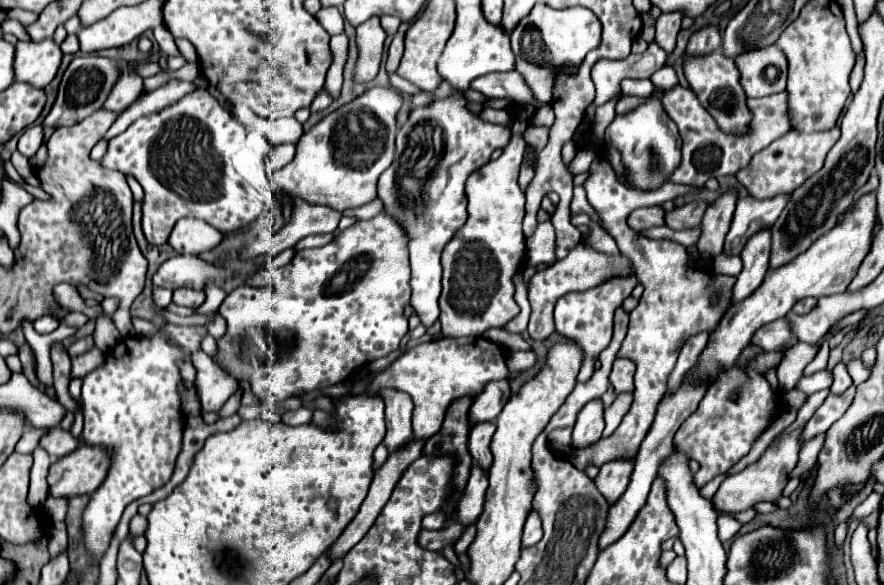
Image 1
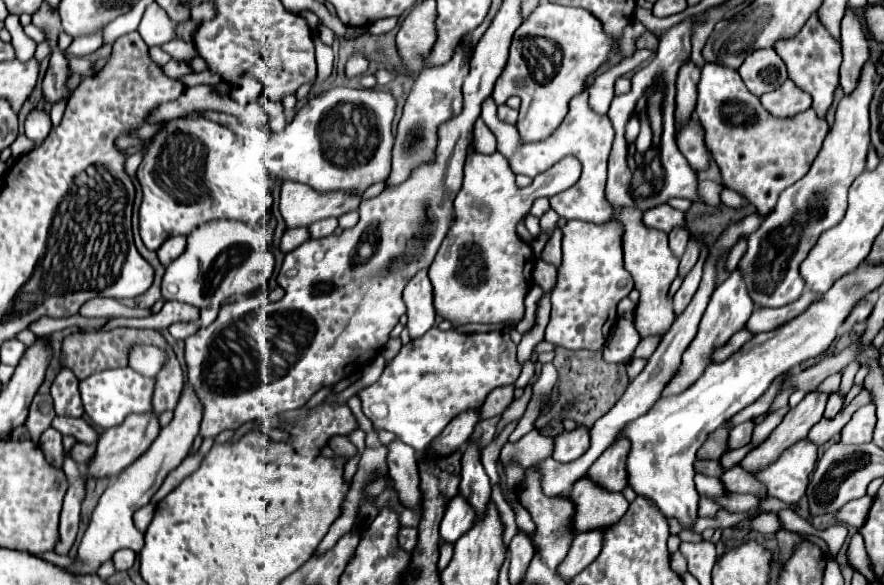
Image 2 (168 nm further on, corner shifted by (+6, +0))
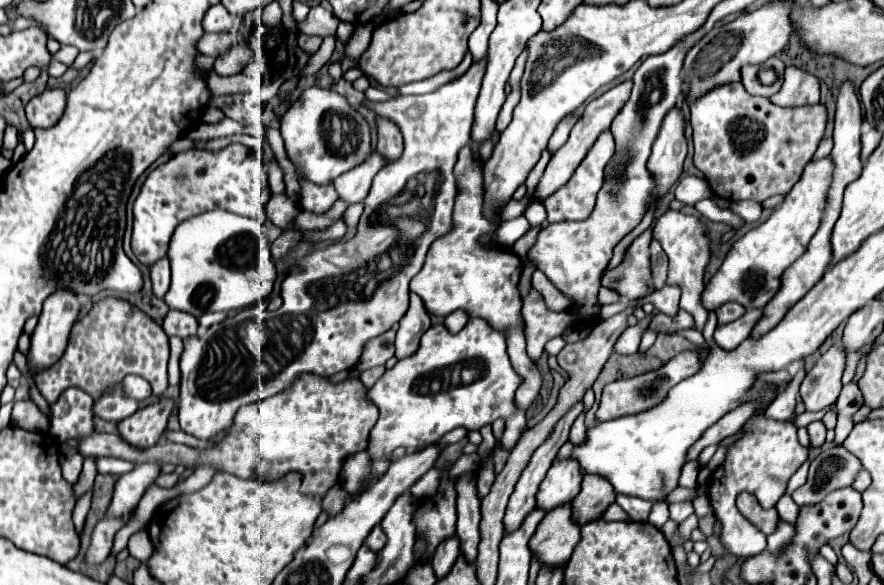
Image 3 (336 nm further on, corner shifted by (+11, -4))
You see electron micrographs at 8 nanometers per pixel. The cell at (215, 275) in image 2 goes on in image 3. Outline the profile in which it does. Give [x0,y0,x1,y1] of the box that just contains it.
[164,210,276,318]

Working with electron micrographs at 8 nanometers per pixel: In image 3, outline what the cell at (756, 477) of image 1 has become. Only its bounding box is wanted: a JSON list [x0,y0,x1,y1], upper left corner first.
[800,344,844,412]

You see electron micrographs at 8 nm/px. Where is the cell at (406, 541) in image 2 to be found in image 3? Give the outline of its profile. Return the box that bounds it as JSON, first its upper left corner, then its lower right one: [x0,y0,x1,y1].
[364,526,388,552]

